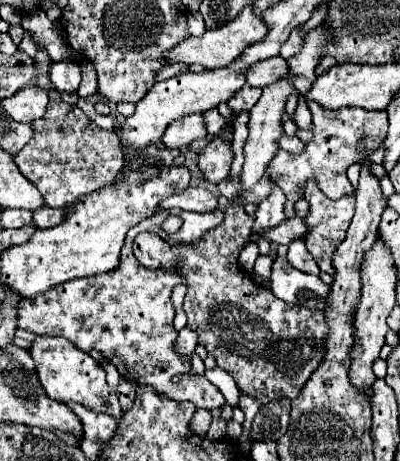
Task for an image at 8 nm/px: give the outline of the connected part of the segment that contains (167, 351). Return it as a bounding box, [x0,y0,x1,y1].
[18,209,224,409]

